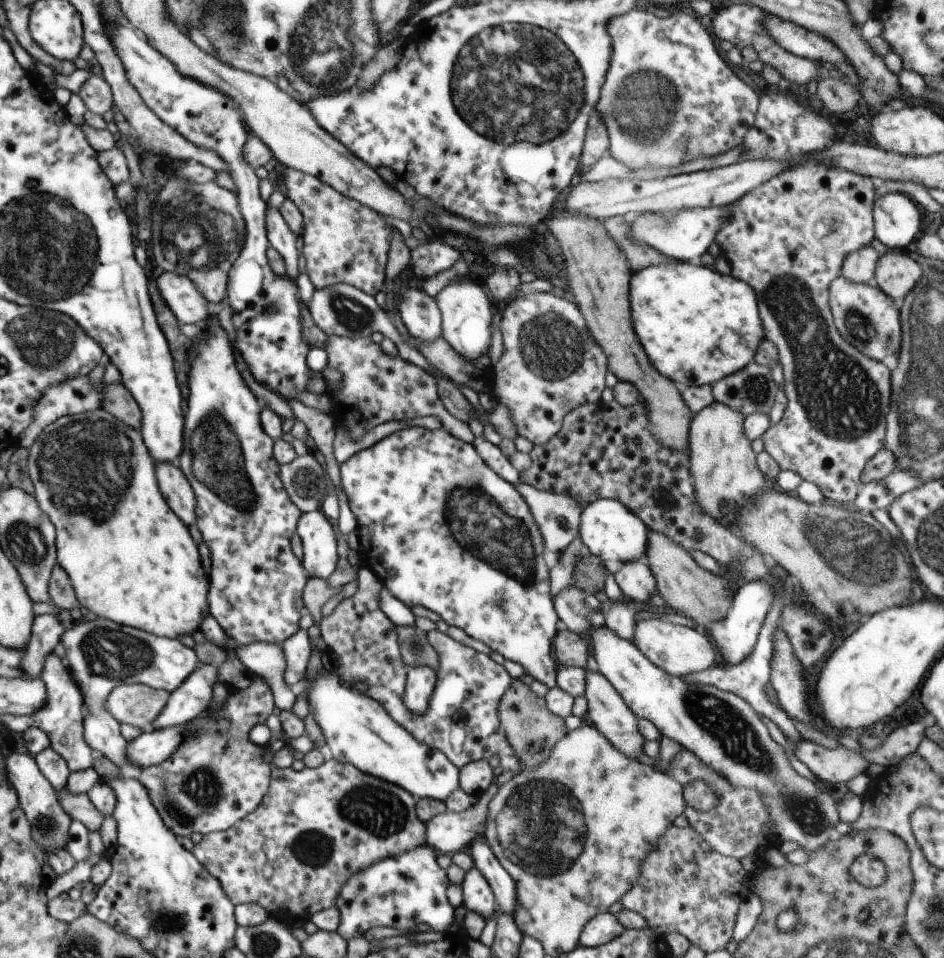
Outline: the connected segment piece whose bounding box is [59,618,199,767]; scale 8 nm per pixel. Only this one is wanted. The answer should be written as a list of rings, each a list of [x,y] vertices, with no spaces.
[[[101,618],[96,619],[94,622],[84,621],[78,626],[74,625],[70,629],[66,629],[61,637],[59,651],[66,661],[77,688],[81,691],[84,709],[83,736],[85,742],[93,752],[99,752],[100,755],[110,759],[118,767],[131,763],[125,756],[127,742],[120,732],[121,724],[105,708],[110,692],[119,685],[141,683],[152,689],[166,690],[171,694],[186,681],[186,678],[192,672],[195,672],[199,665],[199,659],[196,657],[195,651],[184,646],[177,639],[158,637],[154,634]]]

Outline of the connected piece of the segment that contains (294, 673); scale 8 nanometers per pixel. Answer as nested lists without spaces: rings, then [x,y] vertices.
[[[299,629],[286,639],[282,650],[286,660],[284,682],[290,686],[305,679],[311,655],[307,630]]]

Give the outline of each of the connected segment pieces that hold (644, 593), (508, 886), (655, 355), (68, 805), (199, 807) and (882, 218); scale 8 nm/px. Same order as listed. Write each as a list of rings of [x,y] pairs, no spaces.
[[[629,561],[615,574],[615,582],[620,591],[628,599],[646,603],[657,594],[654,576],[646,564],[638,561]]]
[[[483,834],[477,835],[469,845],[471,860],[481,876],[488,882],[502,913],[514,916],[517,906],[516,884],[496,859]]]
[[[666,261],[659,266],[650,266],[643,270],[632,272],[629,281],[629,302],[631,309],[631,322],[634,333],[640,345],[644,348],[649,362],[660,372],[662,376],[674,382],[680,388],[699,385],[714,385],[726,376],[745,368],[756,355],[758,344],[763,338],[763,327],[757,308],[756,294],[752,288],[743,281],[733,278],[731,275],[722,275],[706,266],[691,264],[683,261]]]
[[[65,787],[58,793],[59,804],[72,820],[79,821],[89,831],[100,831],[105,815],[96,809],[86,793],[72,795]]]
[[[252,675],[250,686],[230,694],[220,709],[213,710],[210,702],[202,714],[185,725],[183,743],[169,759],[142,769],[137,780],[147,789],[164,825],[176,837],[190,837],[192,833],[204,836],[215,831],[226,831],[259,807],[269,790],[273,764],[265,761],[262,746],[253,744],[249,734],[254,726],[266,723],[274,707],[273,693],[267,682],[259,675]]]
[[[894,192],[875,200],[875,238],[888,250],[904,250],[920,235],[920,210],[904,193]]]

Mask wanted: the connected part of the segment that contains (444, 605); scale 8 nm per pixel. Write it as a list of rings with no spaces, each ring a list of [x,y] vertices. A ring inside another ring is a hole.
[[[412,426],[382,438],[371,448],[356,452],[346,462],[339,464],[339,474],[341,486],[348,497],[350,510],[358,523],[355,530],[360,539],[358,552],[361,567],[371,571],[376,579],[382,582],[383,586],[406,607],[420,605],[436,612],[447,625],[462,629],[468,636],[482,641],[504,659],[520,664],[526,674],[533,676],[549,690],[557,686],[558,666],[553,658],[552,650],[553,639],[558,632],[556,623],[559,617],[553,604],[552,594],[550,594],[550,568],[545,562],[544,540],[520,492],[484,463],[472,443],[455,438],[443,427],[439,430],[427,430]]]

